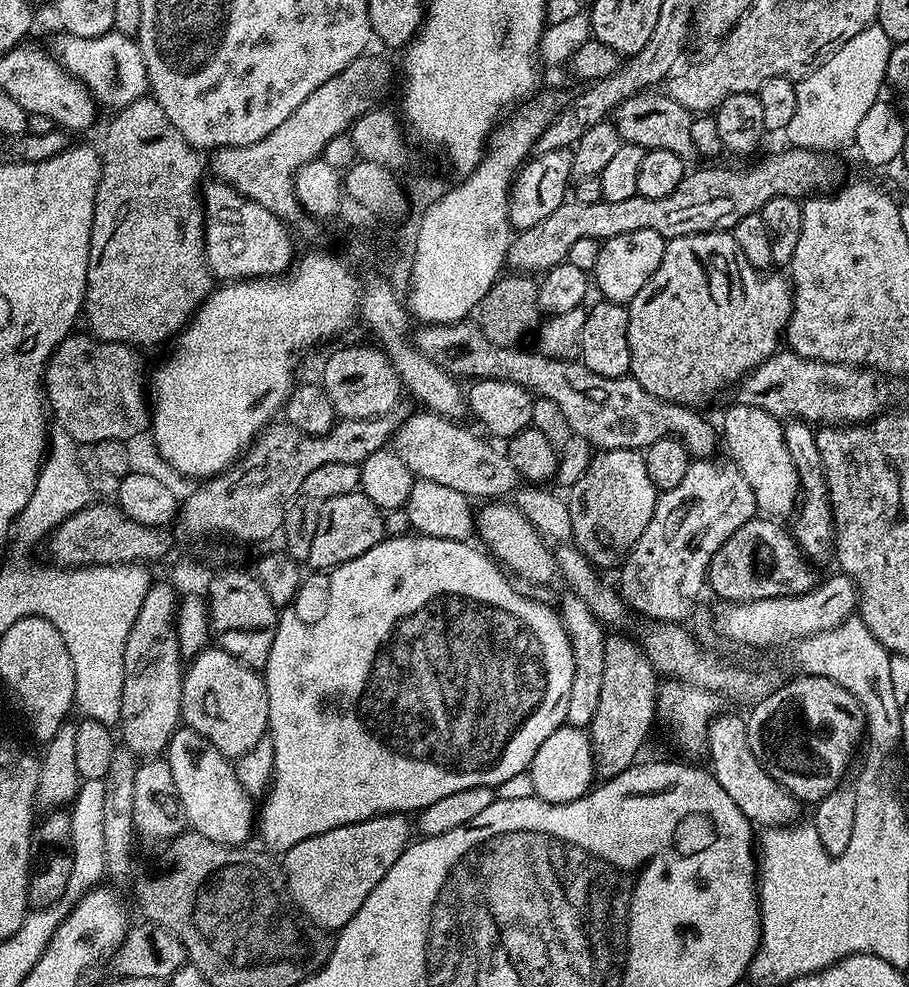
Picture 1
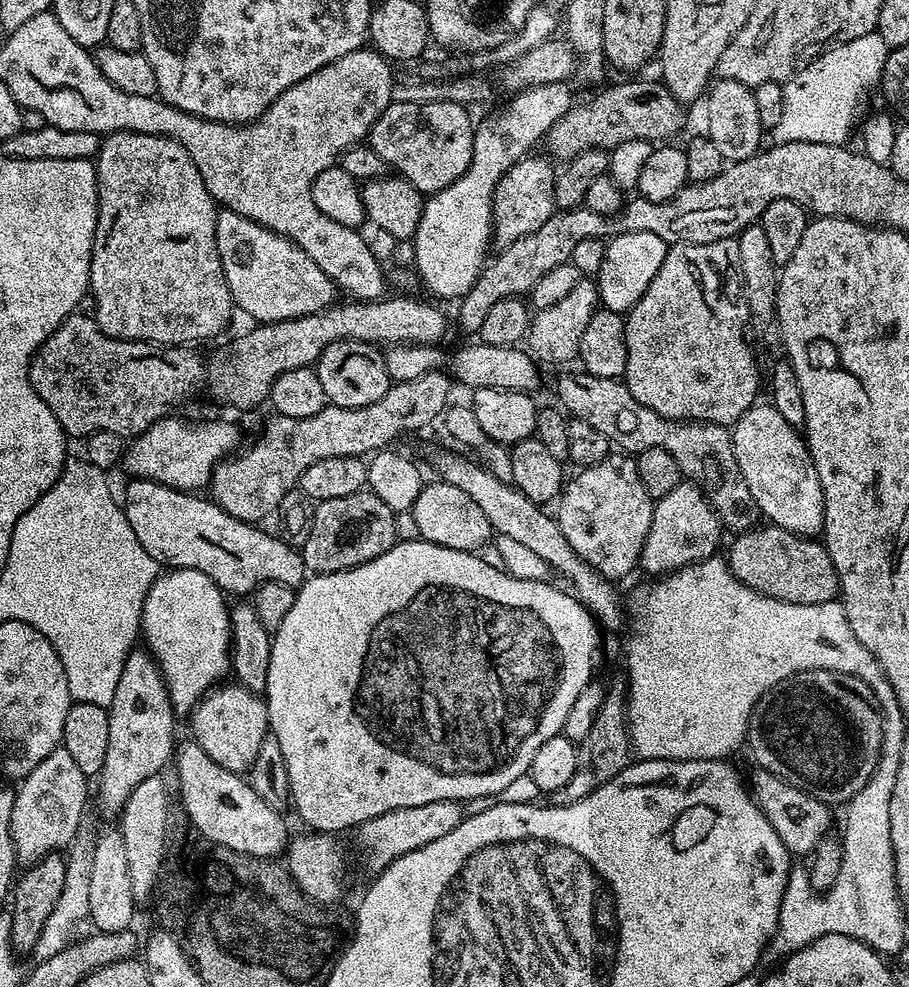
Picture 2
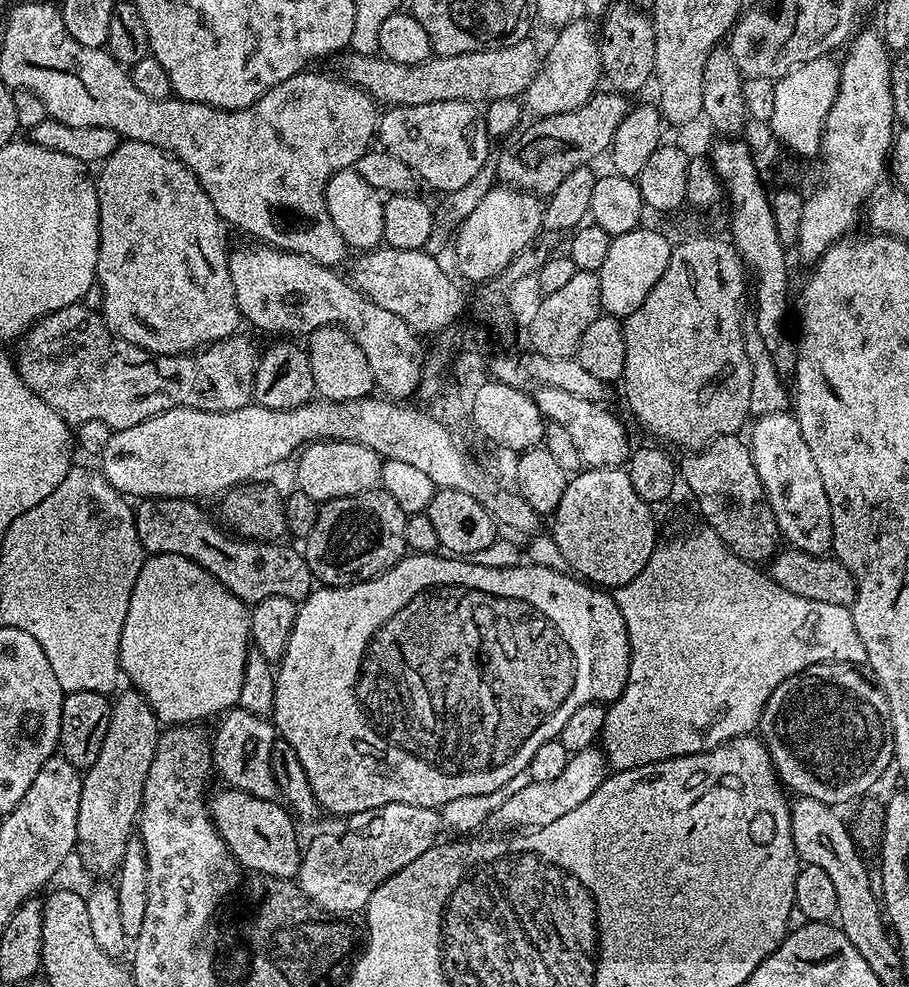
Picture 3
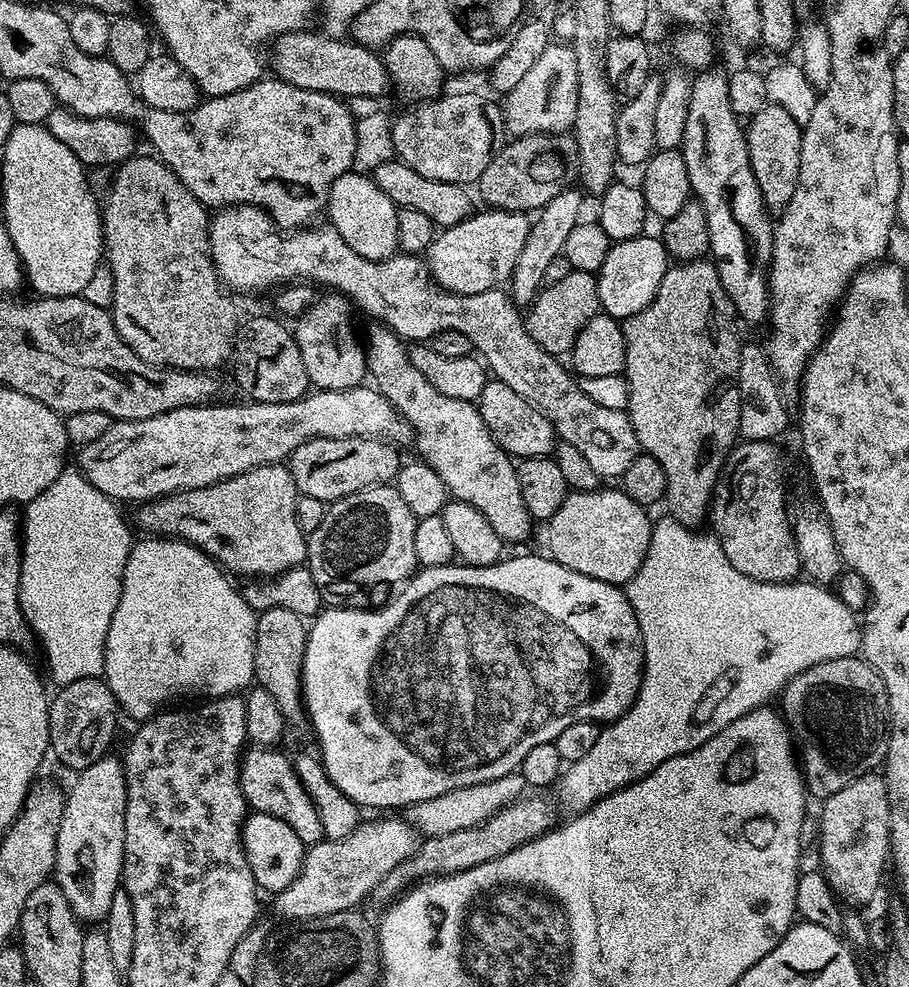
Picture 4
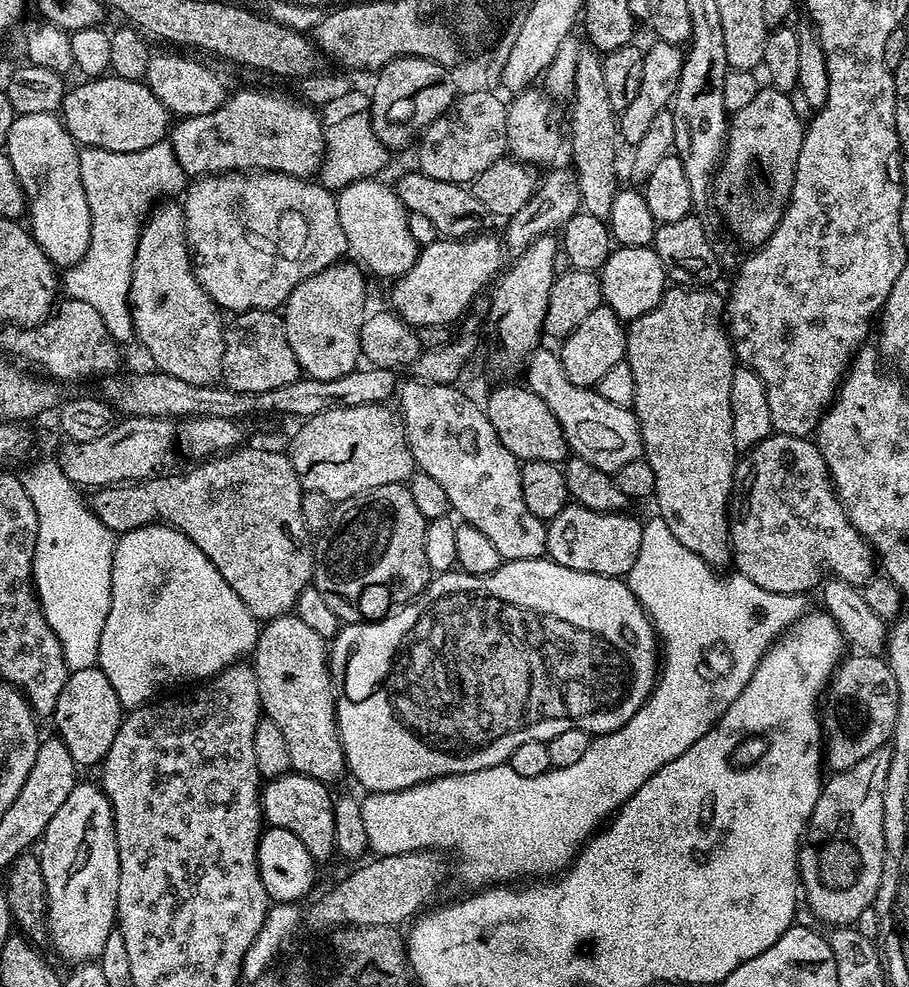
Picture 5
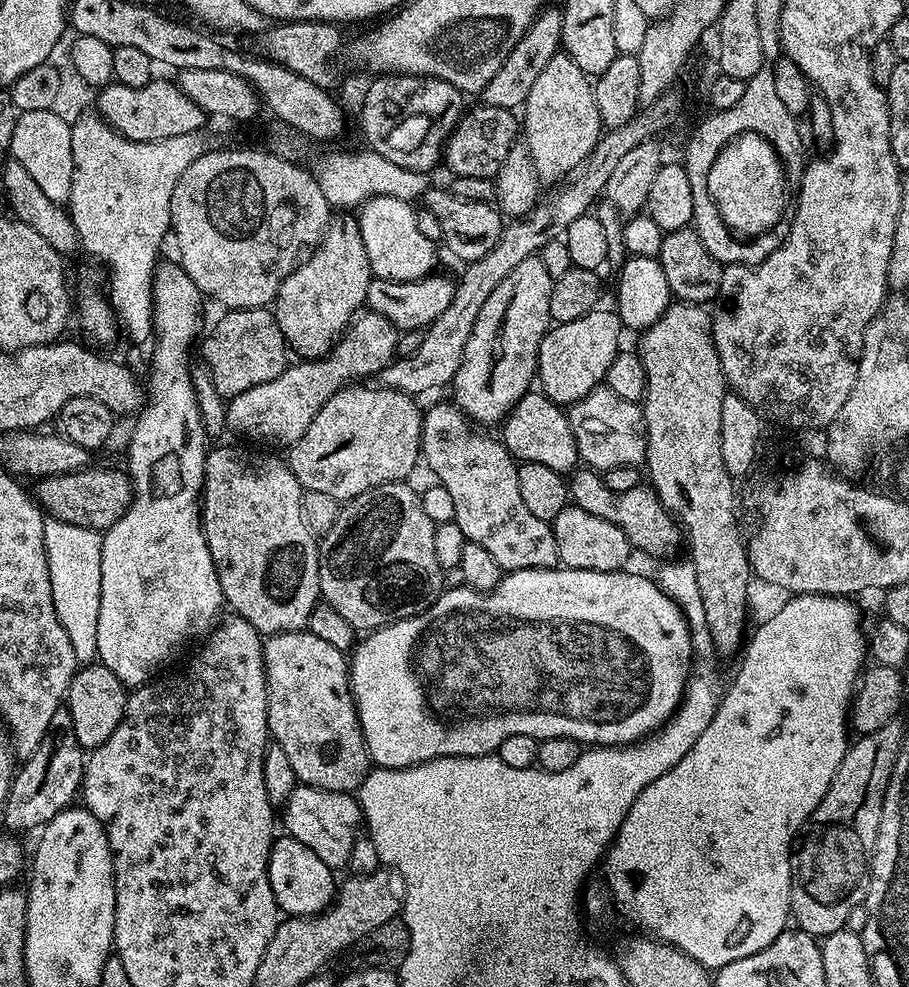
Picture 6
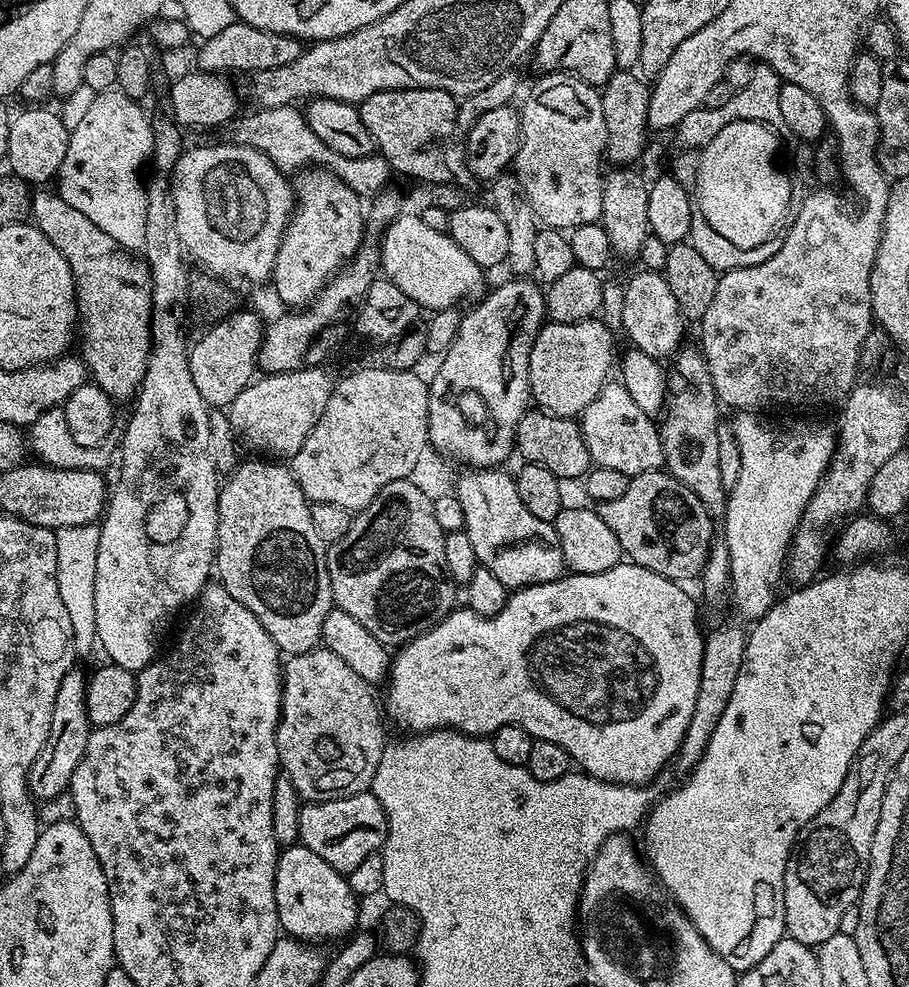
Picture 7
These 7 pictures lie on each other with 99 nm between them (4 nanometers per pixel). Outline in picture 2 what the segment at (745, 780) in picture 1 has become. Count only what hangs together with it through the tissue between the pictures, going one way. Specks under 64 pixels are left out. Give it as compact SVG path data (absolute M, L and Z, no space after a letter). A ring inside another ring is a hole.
M761 768L755 771L752 780L749 779L748 782L751 794L759 808L766 814L770 826L774 826L778 838L782 838L782 846L786 846L788 853L796 858L812 854L824 837L829 835L828 827L832 824L833 809L770 771Z

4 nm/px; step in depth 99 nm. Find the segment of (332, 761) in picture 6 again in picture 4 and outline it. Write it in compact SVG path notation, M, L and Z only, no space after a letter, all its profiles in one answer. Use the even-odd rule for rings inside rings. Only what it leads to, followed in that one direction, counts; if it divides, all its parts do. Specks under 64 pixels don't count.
M271 608L259 613L256 618L256 641L254 642L255 683L270 690L278 710L282 710L289 725L305 723L306 709L302 695L304 678L304 651L308 641L305 617L290 614L290 610Z

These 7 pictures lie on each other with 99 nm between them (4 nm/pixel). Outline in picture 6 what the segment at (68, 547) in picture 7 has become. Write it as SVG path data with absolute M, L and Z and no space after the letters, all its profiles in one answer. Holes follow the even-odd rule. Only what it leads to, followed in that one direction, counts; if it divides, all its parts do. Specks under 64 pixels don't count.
M49 519L44 525L44 541L50 570L50 586L58 622L70 634L77 665L91 664L97 659L98 610L102 598L102 536L92 528Z

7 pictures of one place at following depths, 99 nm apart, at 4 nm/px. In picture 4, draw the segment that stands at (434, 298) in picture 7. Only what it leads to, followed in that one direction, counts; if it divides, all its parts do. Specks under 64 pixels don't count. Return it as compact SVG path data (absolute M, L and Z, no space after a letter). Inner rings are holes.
M357 170L342 174L328 195L327 219L342 234L346 246L362 258L385 260L398 252L398 209L394 201L378 190L371 175ZM329 216L329 217L328 217Z

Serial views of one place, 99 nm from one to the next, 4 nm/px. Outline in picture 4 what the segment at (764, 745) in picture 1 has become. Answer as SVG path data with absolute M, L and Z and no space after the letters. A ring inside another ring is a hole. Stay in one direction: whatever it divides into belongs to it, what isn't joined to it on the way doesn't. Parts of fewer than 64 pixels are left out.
M859 655L839 656L802 670L784 685L779 700L779 711L798 749L809 797L817 796L817 801L823 802L830 794L838 794L842 786L850 786L850 782L877 771L887 761L888 688L879 672Z

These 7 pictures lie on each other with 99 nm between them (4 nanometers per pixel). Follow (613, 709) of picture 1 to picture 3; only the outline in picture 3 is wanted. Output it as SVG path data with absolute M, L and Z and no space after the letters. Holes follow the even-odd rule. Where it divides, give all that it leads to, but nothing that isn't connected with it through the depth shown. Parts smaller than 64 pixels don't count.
M593 746L586 750L578 750L568 757L566 770L558 774L558 778L553 778L551 782L534 782L528 780L524 782L517 792L509 791L504 801L500 805L491 809L487 817L492 830L531 830L550 826L550 822L555 822L565 814L570 814L570 810L575 810L577 806L582 806L598 786L602 786L604 779L610 774L608 760L599 747Z

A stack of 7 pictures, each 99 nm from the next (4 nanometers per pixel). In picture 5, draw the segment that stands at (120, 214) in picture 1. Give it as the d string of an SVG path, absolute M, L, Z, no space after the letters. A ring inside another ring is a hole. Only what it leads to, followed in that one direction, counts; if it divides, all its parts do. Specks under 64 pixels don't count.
M160 202L152 208L138 238L128 302L135 339L152 355L159 371L194 386L216 386L222 380L226 324L220 321L221 309L198 282L184 235L184 210L172 203L176 202Z

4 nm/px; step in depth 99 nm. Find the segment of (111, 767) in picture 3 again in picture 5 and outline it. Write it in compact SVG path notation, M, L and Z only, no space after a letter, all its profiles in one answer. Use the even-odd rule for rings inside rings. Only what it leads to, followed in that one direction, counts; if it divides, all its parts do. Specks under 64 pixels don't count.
M77 783L76 789L70 794L70 798L66 798L66 802L62 802L62 810L58 810L58 814L54 814L54 818L50 818L50 826L38 844L38 855L40 865L42 866L42 878L46 882L46 895L48 896L48 935L50 937L50 944L56 947L56 952L62 959L69 960L69 965L75 966L99 961L102 954L102 946L106 946L106 938L110 938L110 934L117 927L116 899L118 898L118 874L120 873L118 842L116 841L116 827L114 826L112 804L99 783Z

